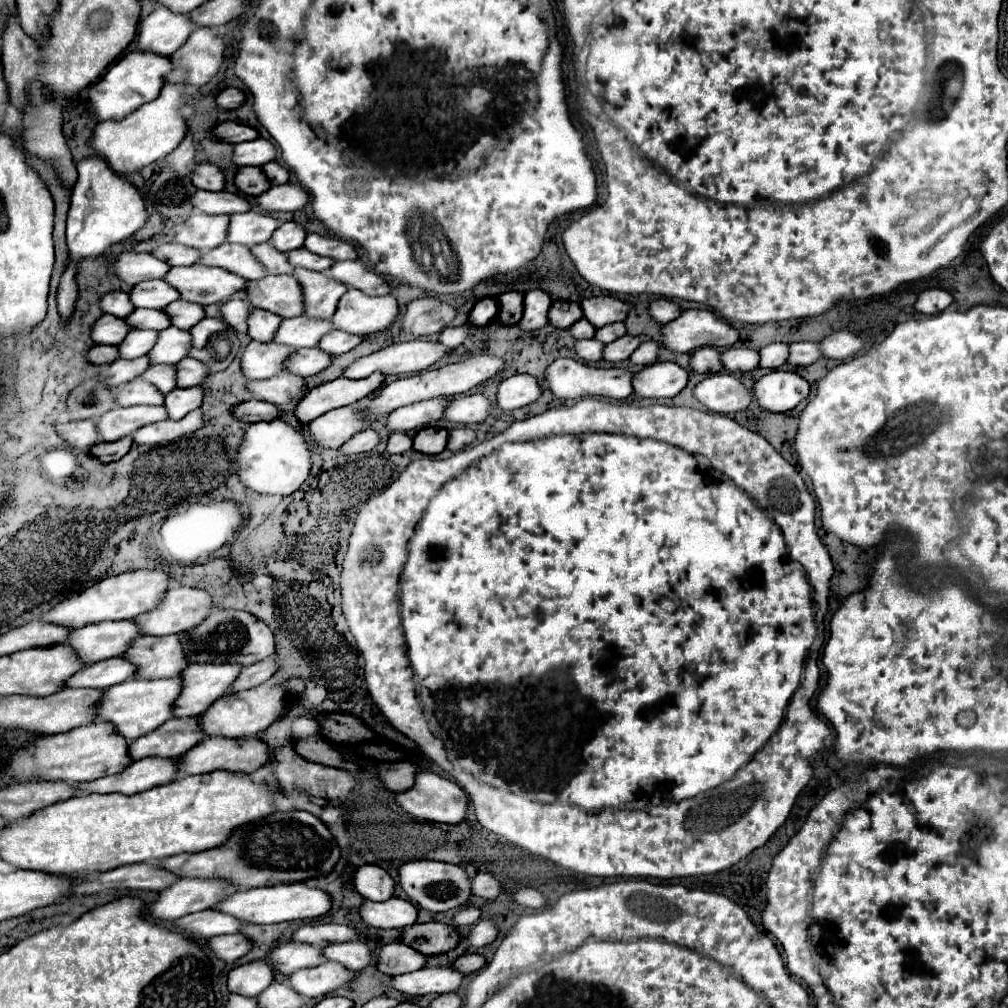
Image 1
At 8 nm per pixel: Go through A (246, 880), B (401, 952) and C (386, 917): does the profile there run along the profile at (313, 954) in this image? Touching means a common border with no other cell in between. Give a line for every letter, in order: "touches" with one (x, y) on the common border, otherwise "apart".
A: apart
B: apart
C: apart

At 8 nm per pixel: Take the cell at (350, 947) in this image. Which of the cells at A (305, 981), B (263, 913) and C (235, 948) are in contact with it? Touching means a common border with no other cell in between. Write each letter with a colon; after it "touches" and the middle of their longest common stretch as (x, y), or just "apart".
A: touches (341, 965)
B: apart
C: apart

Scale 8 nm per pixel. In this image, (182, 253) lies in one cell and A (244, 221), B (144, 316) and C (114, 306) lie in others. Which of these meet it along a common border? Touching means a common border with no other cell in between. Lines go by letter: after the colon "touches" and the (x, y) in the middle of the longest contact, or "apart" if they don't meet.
A: apart
B: apart
C: apart

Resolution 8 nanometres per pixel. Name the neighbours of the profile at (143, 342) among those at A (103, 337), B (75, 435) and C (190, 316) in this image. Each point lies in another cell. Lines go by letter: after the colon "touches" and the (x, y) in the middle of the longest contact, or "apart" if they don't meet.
A: touches (124, 337)
B: apart
C: apart

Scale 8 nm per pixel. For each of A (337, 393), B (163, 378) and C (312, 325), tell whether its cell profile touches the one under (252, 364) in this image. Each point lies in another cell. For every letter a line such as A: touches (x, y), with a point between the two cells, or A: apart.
A: apart
B: apart
C: touches (284, 345)

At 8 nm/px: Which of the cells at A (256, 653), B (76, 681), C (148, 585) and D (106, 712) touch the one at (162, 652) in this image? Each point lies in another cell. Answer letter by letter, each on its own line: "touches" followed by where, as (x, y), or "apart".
A: touches (184, 648)
B: touches (132, 663)
C: apart
D: touches (156, 678)

